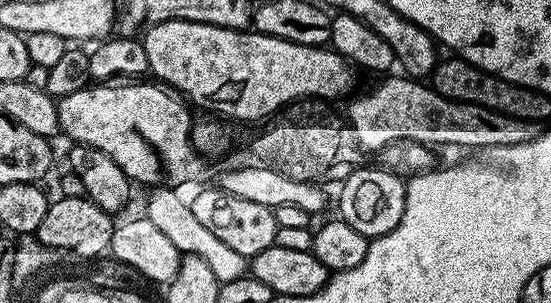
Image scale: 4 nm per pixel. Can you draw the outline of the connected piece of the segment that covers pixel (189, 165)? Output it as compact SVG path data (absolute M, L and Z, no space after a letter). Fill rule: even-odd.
M92 84L81 92L73 92L73 96L58 99L60 131L67 133L72 143L92 146L117 160L132 183L148 182L151 188L183 188L186 182L197 181L203 174L205 158L193 141L193 118L191 122L188 107L162 85L135 85L139 84Z

